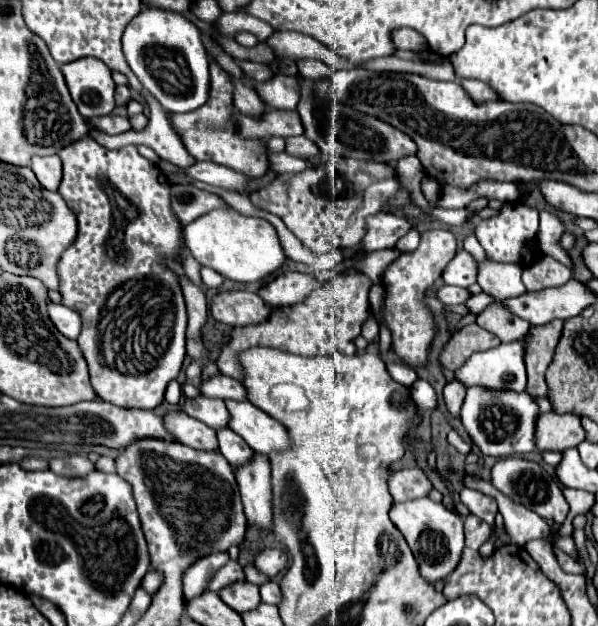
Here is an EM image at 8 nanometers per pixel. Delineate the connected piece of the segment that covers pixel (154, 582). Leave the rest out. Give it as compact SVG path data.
M150 570L150 572L144 576L142 586L144 586L144 588L146 588L146 592L150 592L150 594L158 592L158 588L162 586L162 574L160 574L160 572L152 572L152 570Z

